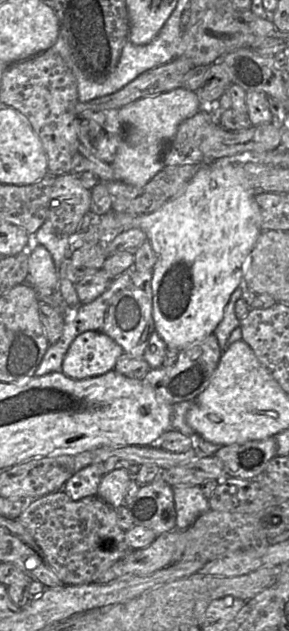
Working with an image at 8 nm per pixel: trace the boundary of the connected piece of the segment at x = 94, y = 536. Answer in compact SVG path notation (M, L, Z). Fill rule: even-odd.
M63 490L27 502L17 520L29 531L42 550L48 563L64 585L87 584L98 581L99 576L115 562L132 551L125 538L125 531L117 523L115 508L109 506L97 495L72 500Z

